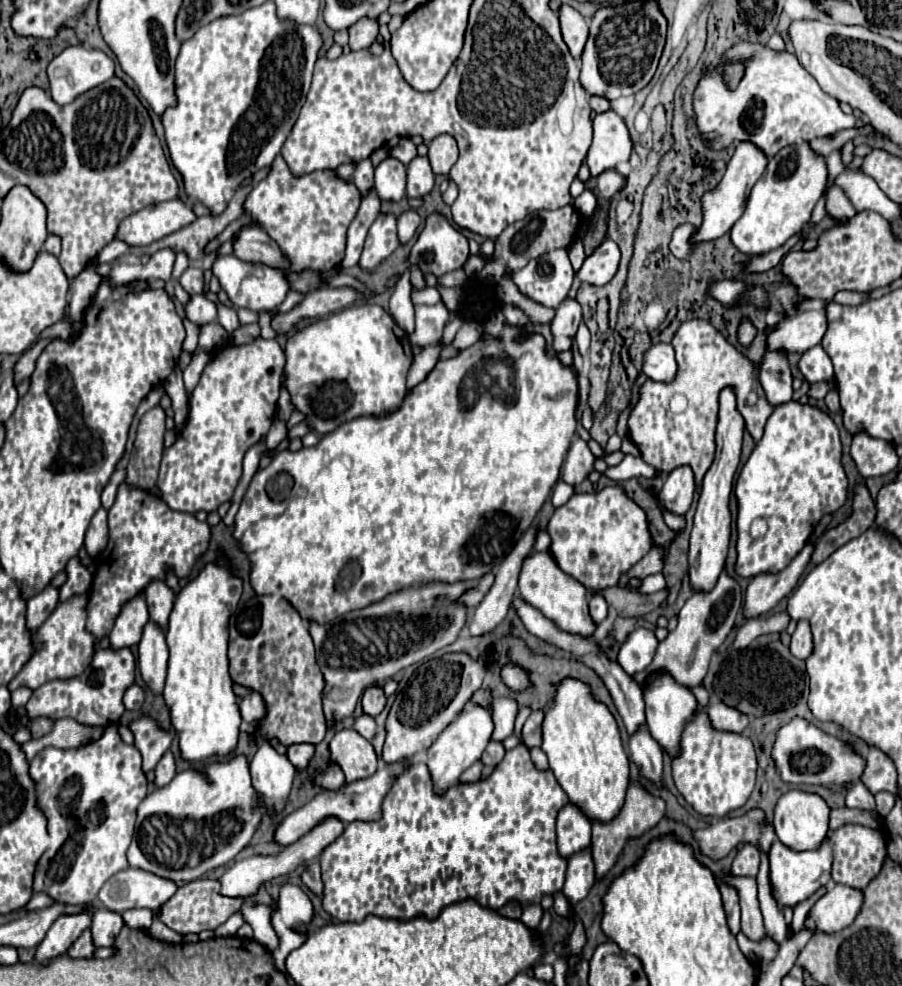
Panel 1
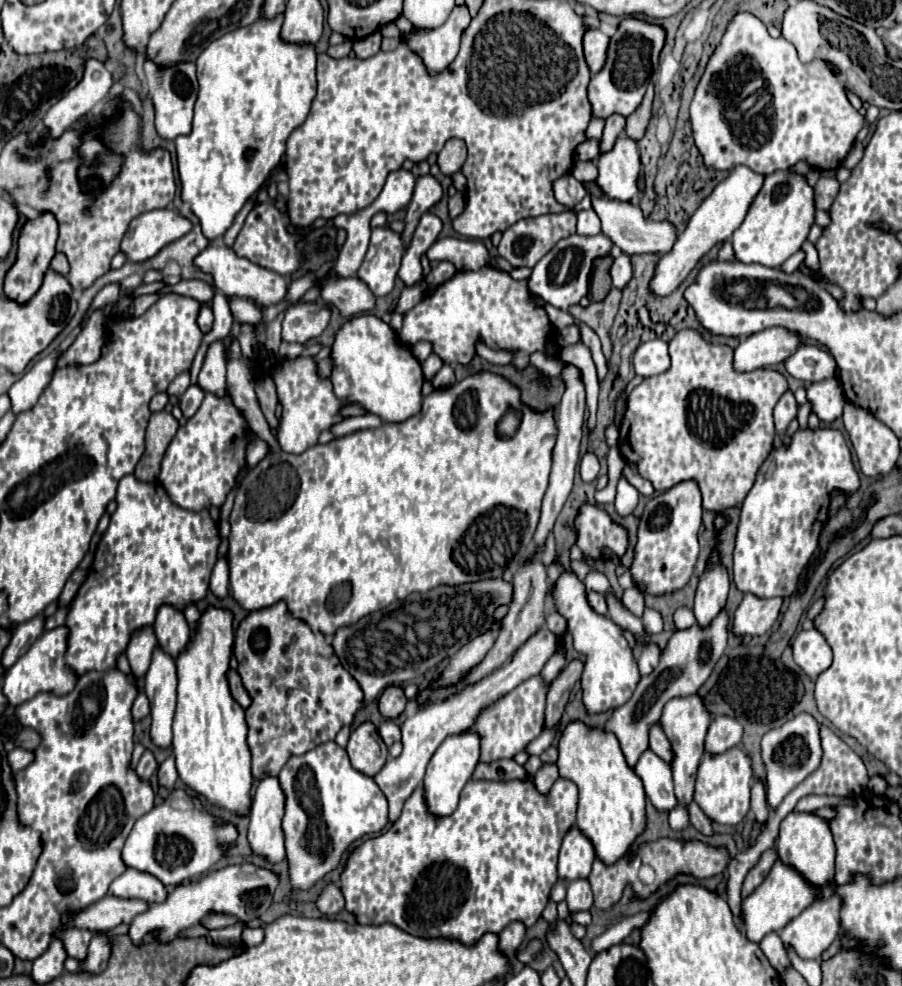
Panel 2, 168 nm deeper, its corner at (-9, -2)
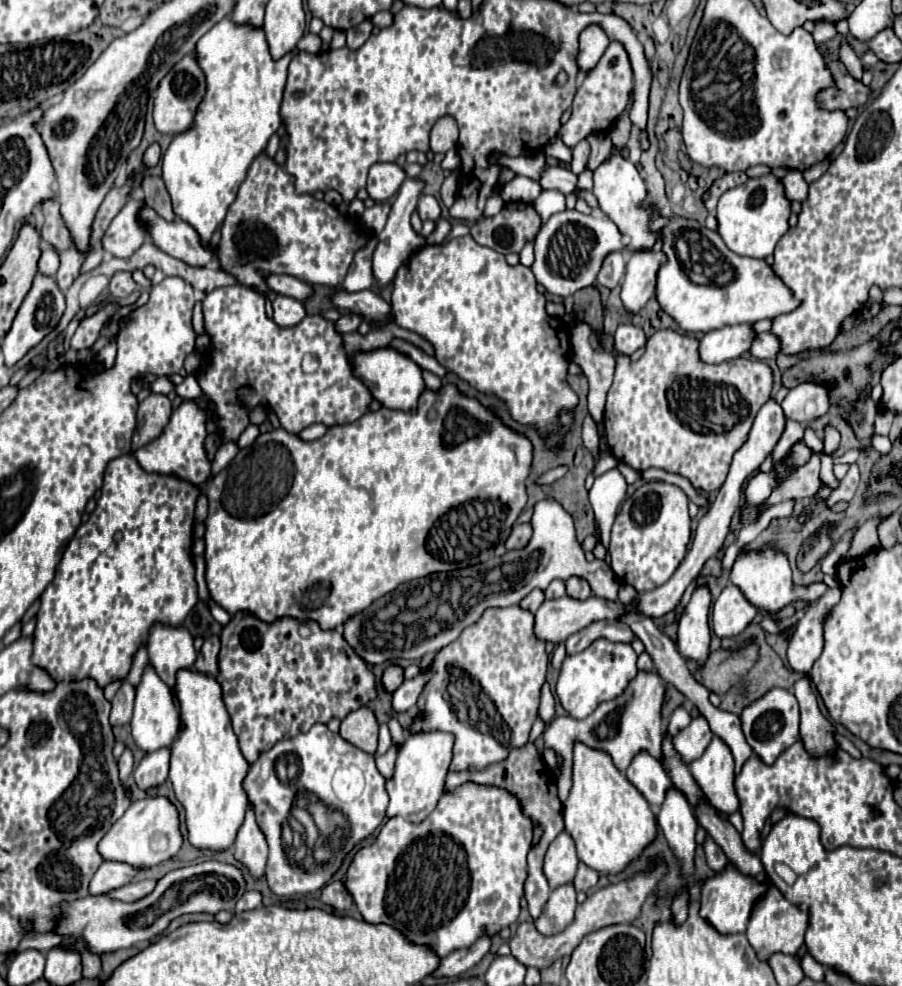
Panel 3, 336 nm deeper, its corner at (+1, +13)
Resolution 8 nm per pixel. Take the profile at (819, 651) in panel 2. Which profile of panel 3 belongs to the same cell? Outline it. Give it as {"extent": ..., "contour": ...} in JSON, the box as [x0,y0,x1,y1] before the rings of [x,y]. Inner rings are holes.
{"extent":[788,587,840,673],"contour":[[[840,587],[828,589],[820,599],[812,601],[804,617],[794,625],[794,633],[788,643],[788,663],[798,673],[808,673],[824,647],[822,623],[826,613],[840,601]]]}

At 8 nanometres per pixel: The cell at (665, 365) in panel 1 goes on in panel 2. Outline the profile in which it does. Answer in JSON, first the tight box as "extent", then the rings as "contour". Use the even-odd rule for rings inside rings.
{"extent":[634,340,668,378],"contour":[[[650,340],[636,348],[634,352],[634,370],[636,374],[648,378],[668,370],[668,344],[664,340]]]}

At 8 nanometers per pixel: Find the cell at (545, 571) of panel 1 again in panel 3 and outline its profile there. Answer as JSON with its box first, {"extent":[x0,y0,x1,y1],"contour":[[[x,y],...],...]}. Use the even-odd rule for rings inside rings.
{"extent":[556,637,638,719],"contour":[[[604,637],[594,641],[588,649],[566,657],[562,663],[562,669],[560,669],[558,683],[556,683],[556,695],[562,703],[562,707],[574,719],[584,719],[602,701],[610,701],[610,699],[618,697],[624,691],[624,687],[628,685],[628,681],[638,671],[636,659],[638,659],[638,655],[634,653],[634,649],[630,645],[612,643],[612,641],[606,641]]]}

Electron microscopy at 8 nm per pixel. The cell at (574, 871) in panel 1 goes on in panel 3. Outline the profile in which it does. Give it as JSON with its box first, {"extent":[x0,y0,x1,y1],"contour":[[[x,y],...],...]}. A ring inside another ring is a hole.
{"extent":[534,885,576,935],"contour":[[[560,885],[550,893],[550,899],[544,909],[544,919],[534,921],[536,929],[544,935],[560,933],[572,919],[576,909],[576,889],[574,885]]]}

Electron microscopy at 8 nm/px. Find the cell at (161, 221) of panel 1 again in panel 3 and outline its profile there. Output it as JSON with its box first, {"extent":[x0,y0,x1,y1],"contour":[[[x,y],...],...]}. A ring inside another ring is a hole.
{"extent":[102,199,148,257],"contour":[[[130,199],[112,219],[102,245],[114,257],[130,257],[148,239],[142,221],[138,221],[138,209],[142,209],[142,205],[144,199]]]}

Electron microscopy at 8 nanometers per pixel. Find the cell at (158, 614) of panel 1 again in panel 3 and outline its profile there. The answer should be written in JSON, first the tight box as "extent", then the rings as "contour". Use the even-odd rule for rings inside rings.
{"extent":[148,623,196,687],"contour":[[[154,623],[148,633],[148,657],[160,679],[174,687],[176,671],[190,669],[196,659],[190,631],[184,625],[166,627]]]}

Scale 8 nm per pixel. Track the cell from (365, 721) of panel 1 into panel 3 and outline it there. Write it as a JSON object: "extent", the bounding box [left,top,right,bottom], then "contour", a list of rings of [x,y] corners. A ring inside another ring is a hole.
{"extent":[388,717,404,745],"contour":[[[390,717],[388,727],[390,727],[390,733],[392,733],[392,741],[394,741],[396,745],[402,745],[402,743],[404,743],[404,729],[402,729],[402,725],[396,721],[396,717]]]}

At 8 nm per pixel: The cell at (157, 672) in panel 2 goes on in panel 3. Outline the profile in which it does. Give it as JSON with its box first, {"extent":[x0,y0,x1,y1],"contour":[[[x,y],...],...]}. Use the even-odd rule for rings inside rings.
{"extent":[130,663,180,753],"contour":[[[148,663],[144,673],[142,673],[142,681],[136,685],[136,705],[134,705],[134,717],[130,721],[132,727],[132,737],[136,741],[136,745],[140,749],[144,749],[146,753],[156,751],[160,747],[170,747],[172,739],[178,733],[180,721],[178,721],[178,709],[172,701],[172,691],[170,687],[158,677],[158,673],[154,673],[154,667]]]}

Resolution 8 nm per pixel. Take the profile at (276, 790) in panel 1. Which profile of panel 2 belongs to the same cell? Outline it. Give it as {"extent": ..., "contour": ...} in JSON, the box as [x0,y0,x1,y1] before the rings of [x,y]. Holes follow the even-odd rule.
{"extent":[248,778,284,864],"contour":[[[264,778],[260,780],[252,812],[250,812],[250,826],[248,826],[248,842],[256,856],[264,856],[272,864],[278,864],[284,860],[284,834],[280,832],[280,820],[284,816],[284,792],[280,792],[280,784],[276,778]]]}

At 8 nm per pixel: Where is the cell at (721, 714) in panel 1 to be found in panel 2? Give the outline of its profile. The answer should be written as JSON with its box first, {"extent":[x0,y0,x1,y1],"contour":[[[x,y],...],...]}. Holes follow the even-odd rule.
{"extent":[704,716,742,754],"contour":[[[718,716],[710,720],[706,742],[704,742],[704,752],[706,754],[722,754],[728,748],[734,748],[742,740],[742,724],[728,718],[728,716]]]}

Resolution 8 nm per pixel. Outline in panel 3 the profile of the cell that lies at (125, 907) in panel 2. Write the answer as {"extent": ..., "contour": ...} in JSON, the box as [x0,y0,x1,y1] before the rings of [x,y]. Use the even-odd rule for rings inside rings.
{"extent":[106,881,156,901],"contour":[[[136,881],[130,885],[124,885],[122,889],[114,889],[114,893],[106,893],[108,897],[114,897],[118,901],[136,901],[146,897],[154,889],[156,881]]]}

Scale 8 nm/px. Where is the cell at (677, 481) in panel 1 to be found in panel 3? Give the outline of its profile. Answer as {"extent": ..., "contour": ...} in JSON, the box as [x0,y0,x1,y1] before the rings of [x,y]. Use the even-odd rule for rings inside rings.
{"extent":[610,481,690,593],"contour":[[[650,481],[638,487],[616,515],[610,541],[612,571],[622,583],[632,585],[638,593],[664,585],[678,569],[690,541],[690,515],[686,493],[664,481]]]}

